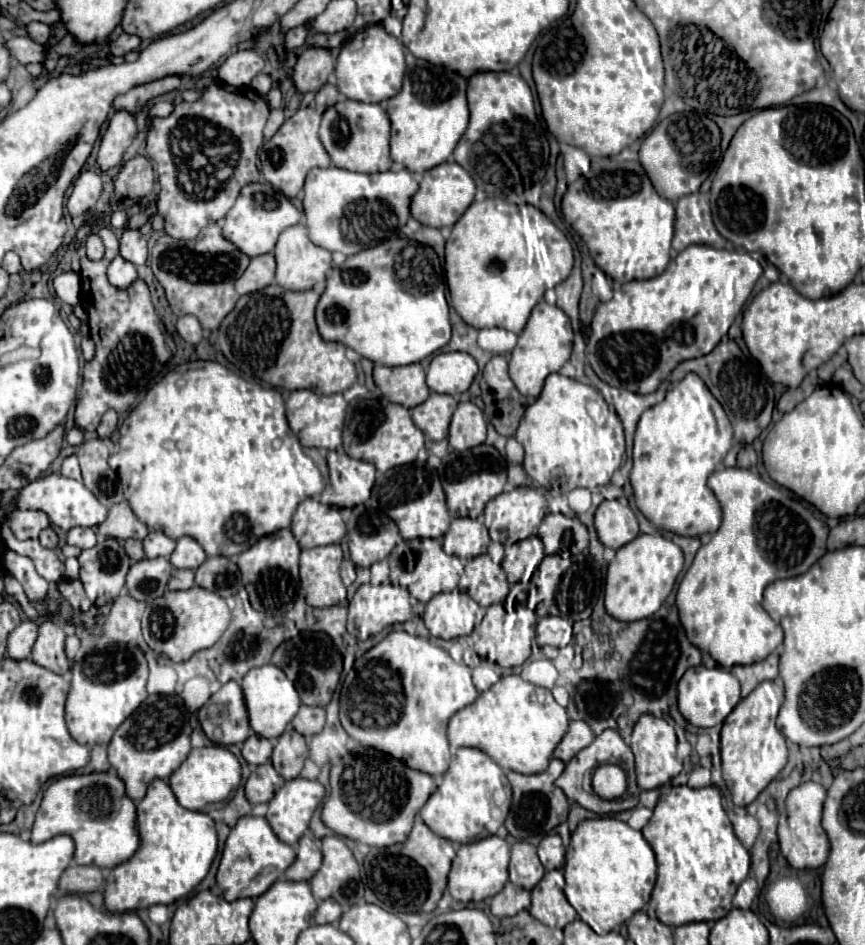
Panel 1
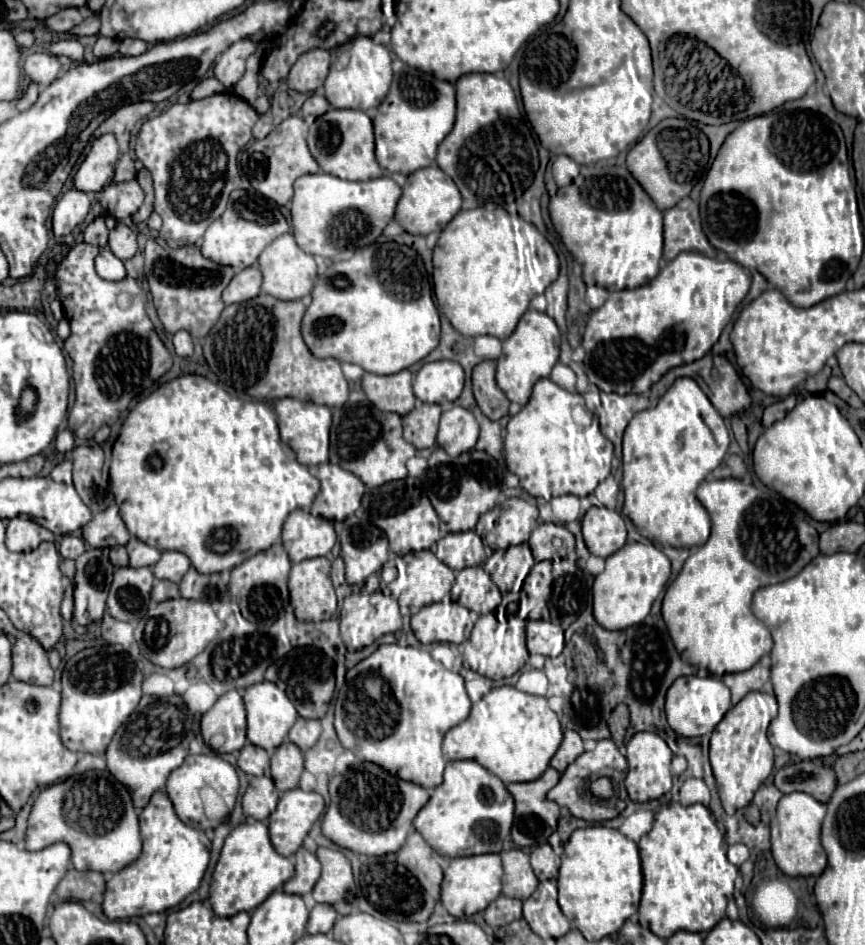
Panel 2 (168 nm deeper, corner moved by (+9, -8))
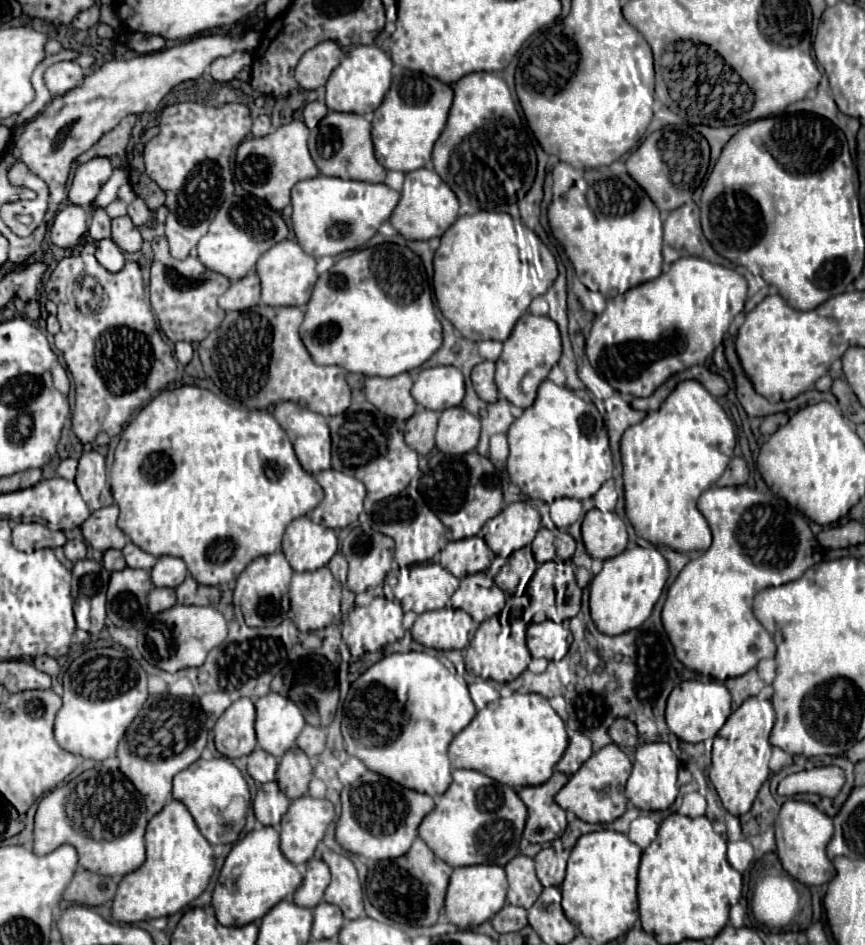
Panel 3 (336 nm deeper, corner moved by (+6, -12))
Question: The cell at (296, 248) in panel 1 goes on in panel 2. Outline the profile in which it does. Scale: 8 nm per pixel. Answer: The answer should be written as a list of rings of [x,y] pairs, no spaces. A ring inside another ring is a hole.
[[[283,234],[279,238],[275,238],[259,256],[259,268],[263,272],[263,286],[261,290],[265,294],[271,294],[279,300],[299,300],[303,296],[307,296],[313,288],[313,282],[317,278],[317,264],[315,258],[311,254],[305,254],[293,234]]]

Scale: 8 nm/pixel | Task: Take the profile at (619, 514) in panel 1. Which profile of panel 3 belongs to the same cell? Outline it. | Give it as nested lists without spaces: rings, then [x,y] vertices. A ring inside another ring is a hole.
[[[592,508],[582,522],[582,540],[592,558],[608,560],[626,548],[628,534],[616,512],[600,512],[598,508]]]

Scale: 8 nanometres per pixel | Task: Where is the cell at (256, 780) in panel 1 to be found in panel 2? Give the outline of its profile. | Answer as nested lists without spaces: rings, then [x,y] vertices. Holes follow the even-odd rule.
[[[255,776],[251,778],[243,794],[241,806],[247,816],[263,820],[275,810],[277,802],[279,802],[279,790],[275,788],[273,780],[269,776]]]

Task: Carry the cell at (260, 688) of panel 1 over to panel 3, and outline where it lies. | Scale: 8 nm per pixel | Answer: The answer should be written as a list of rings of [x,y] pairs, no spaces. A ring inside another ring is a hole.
[[[268,692],[256,706],[256,738],[258,746],[272,756],[282,756],[288,752],[302,728],[306,726],[300,708],[286,696]]]

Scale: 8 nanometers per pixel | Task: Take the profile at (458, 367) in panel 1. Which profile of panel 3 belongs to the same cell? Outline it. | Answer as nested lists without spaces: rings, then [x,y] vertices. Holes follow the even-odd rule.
[[[434,366],[418,374],[412,398],[426,410],[442,412],[460,406],[464,398],[464,378],[456,366]]]

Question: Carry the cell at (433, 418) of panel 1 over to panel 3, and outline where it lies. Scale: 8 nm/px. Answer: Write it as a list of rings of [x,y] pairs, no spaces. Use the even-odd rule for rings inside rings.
[[[420,408],[404,428],[404,438],[406,444],[416,450],[418,454],[426,456],[434,448],[434,434],[436,434],[436,424],[438,424],[438,412]]]

